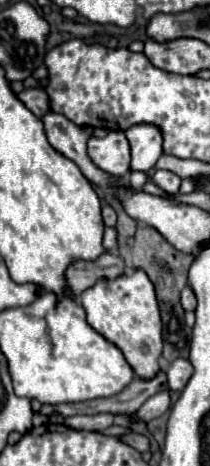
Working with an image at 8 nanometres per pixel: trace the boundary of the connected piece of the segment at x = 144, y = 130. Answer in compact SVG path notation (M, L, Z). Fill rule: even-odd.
M133 125L125 131L131 145L131 171L151 171L161 157L161 133L155 125Z

